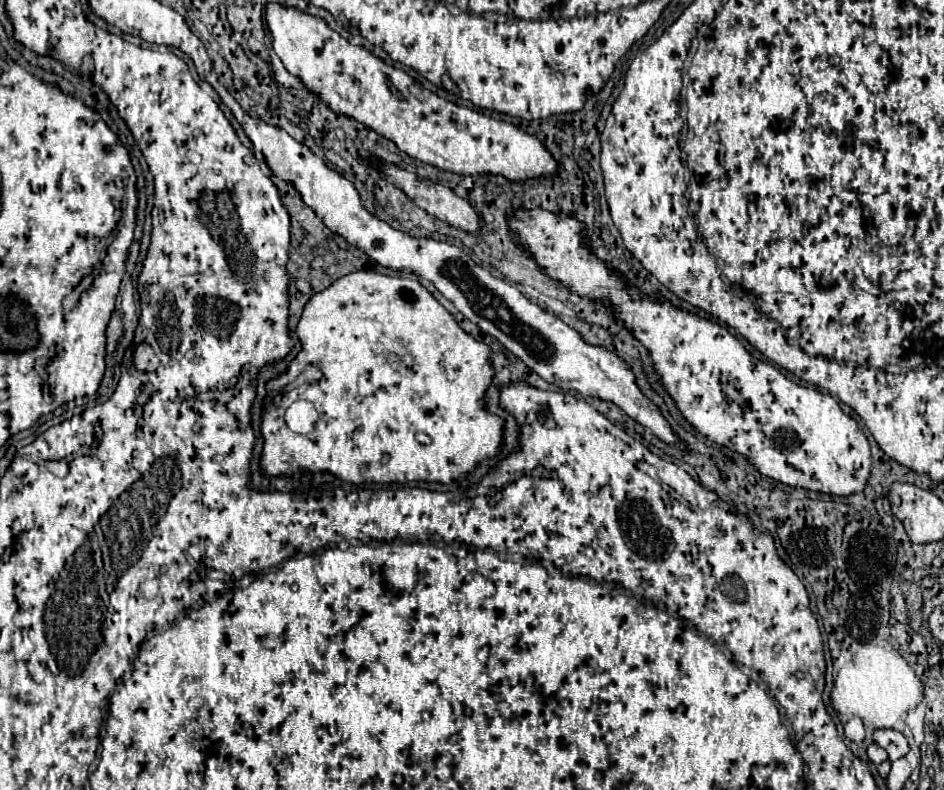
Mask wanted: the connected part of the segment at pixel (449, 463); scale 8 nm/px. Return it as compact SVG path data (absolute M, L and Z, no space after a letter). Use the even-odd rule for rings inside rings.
M357 271L351 275L345 275L343 279L335 281L325 291L313 295L309 303L305 305L305 311L301 315L301 321L297 325L297 335L303 343L301 353L291 361L287 373L283 373L279 379L267 383L267 393L273 399L273 405L263 407L263 457L261 467L267 471L267 475L297 475L303 469L307 471L329 471L337 475L343 481L349 483L409 483L409 481L439 481L439 483L451 483L453 479L465 477L481 459L493 457L499 451L501 433L503 433L503 421L497 415L491 415L483 407L483 393L491 383L493 367L489 365L489 347L485 343L475 341L471 335L467 335L455 319L449 315L449 311L415 279L407 277L387 277L371 271ZM295 401L311 401L315 405L315 411L319 413L319 421L315 429L307 435L293 433L285 423L285 411ZM417 433L423 433L429 437L429 443L419 443Z

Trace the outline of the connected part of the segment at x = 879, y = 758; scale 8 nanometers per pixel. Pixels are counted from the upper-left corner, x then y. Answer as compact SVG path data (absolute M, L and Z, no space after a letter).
M871 743L871 745L867 747L867 755L869 755L869 759L871 759L875 765L881 765L881 763L887 759L887 751L885 751L883 747L879 747L877 743Z

